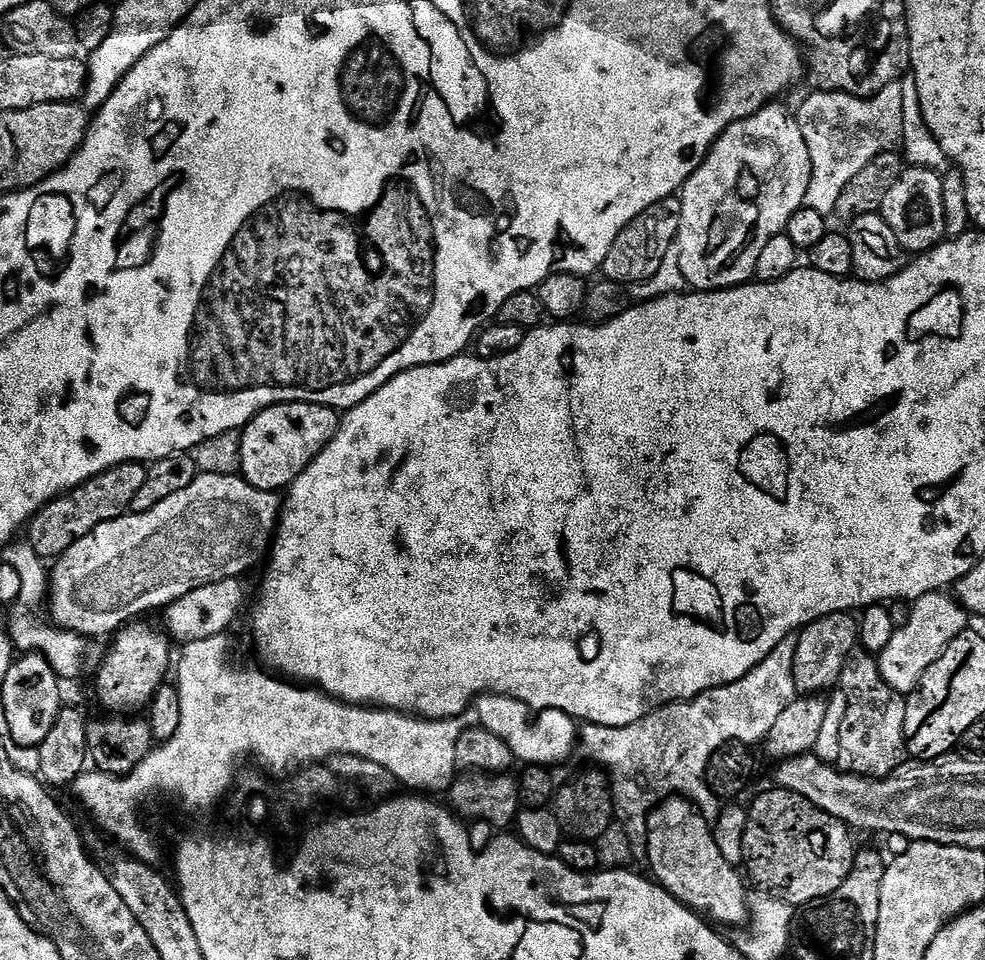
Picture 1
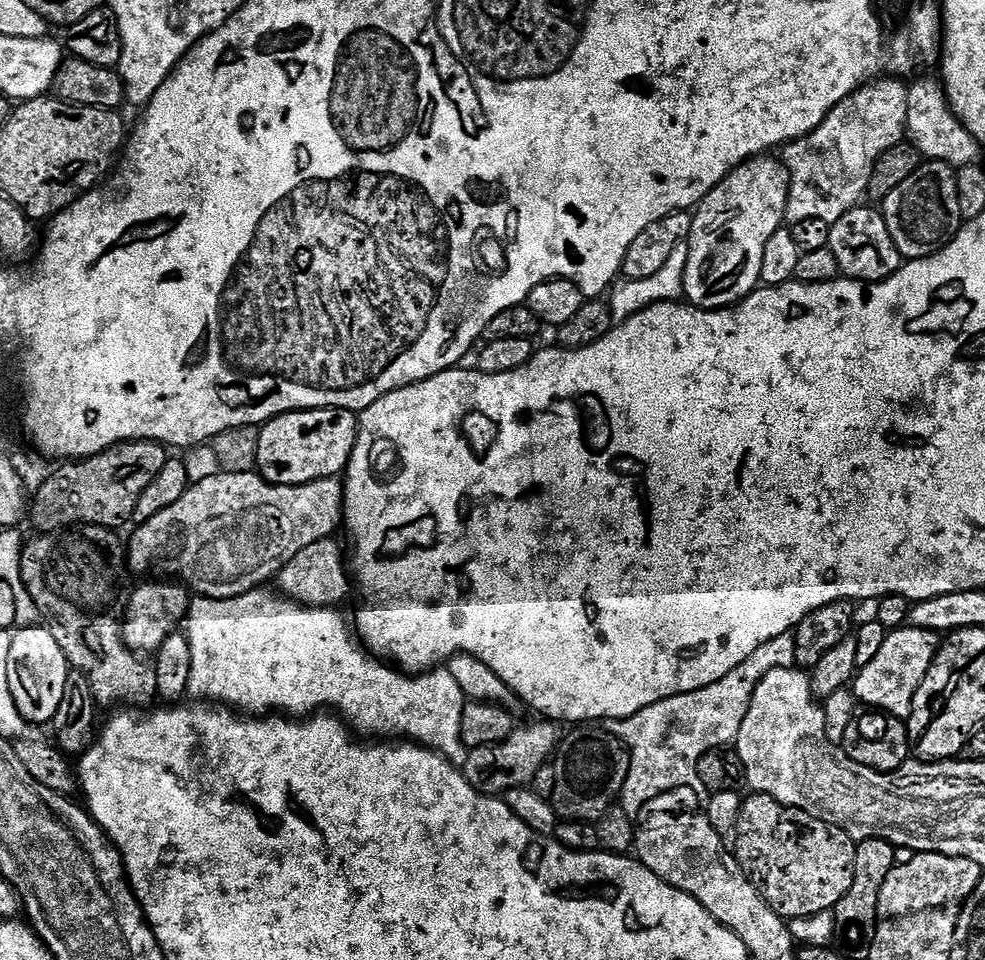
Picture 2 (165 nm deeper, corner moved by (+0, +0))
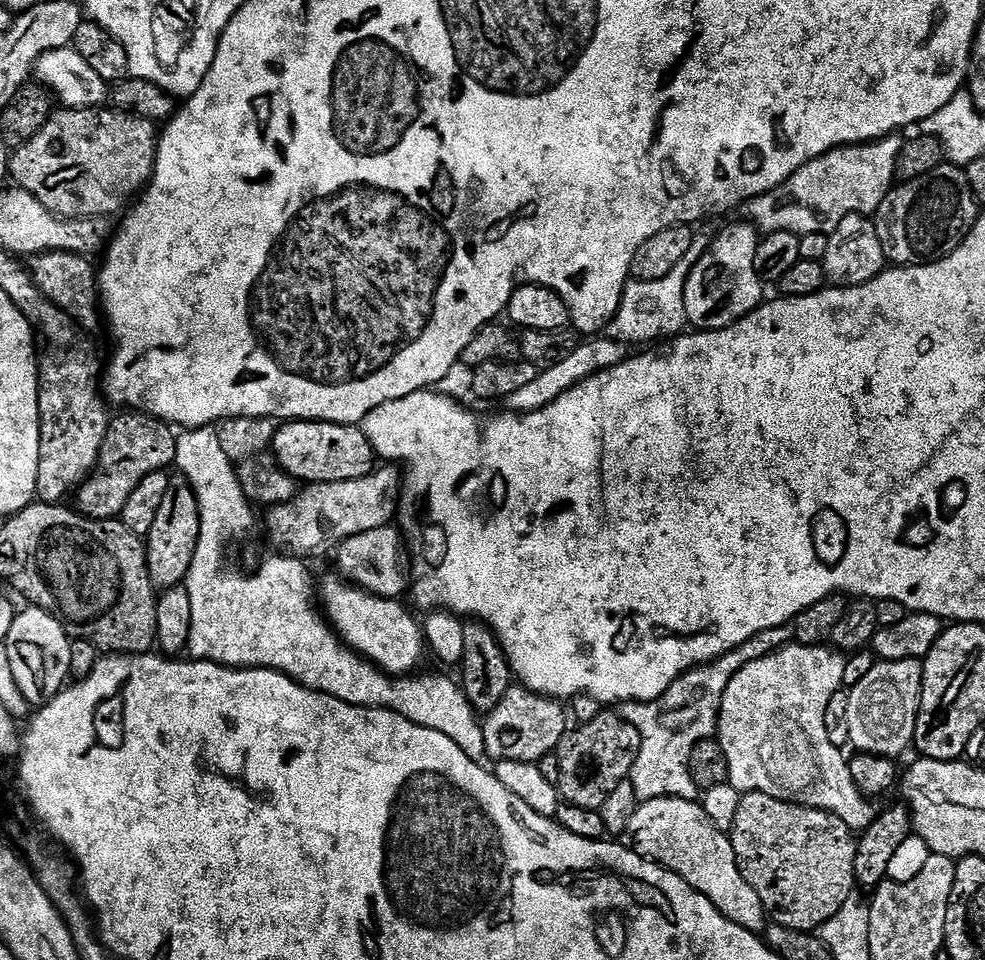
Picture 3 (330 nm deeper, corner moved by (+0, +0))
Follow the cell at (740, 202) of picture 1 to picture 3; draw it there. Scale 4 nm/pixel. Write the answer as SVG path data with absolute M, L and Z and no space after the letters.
M751 223L732 224L702 254L684 291L688 324L701 332L717 332L746 318L765 303L766 285L754 270L758 232Z

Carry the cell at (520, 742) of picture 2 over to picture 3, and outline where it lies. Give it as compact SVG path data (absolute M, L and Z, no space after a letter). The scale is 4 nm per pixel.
M513 686L506 690L506 696L494 710L487 713L484 725L484 755L489 761L509 760L510 762L530 762L540 764L543 756L551 757L562 738L568 735L570 723L568 716L564 713L565 705L561 701L550 696L539 696L537 692L531 692L523 686Z

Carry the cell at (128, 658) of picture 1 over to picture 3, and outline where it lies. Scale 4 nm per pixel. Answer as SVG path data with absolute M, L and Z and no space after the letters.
M169 475L166 498L162 498L158 518L154 518L154 526L146 537L148 569L153 587L157 590L179 588L187 581L190 562L194 562L194 550L198 550L199 533L198 498L192 484L182 475Z

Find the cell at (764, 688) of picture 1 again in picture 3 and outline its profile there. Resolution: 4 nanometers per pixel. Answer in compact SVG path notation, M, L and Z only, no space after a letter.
M794 623L774 626L774 630L762 630L754 638L742 642L724 656L702 664L679 676L656 700L624 702L619 705L619 715L633 724L640 735L638 758L630 777L640 802L673 796L683 800L696 800L698 789L690 778L688 759L690 750L698 742L716 736L716 723L720 721L722 694L730 686L730 678L742 670L750 661L771 652L777 652L785 644L795 641Z

